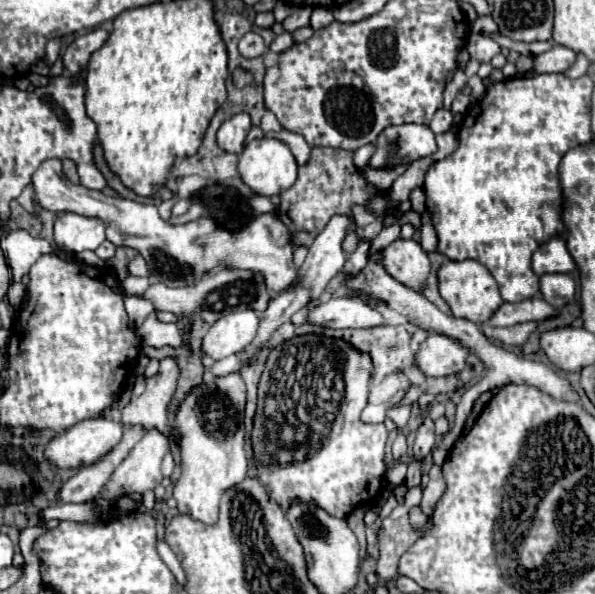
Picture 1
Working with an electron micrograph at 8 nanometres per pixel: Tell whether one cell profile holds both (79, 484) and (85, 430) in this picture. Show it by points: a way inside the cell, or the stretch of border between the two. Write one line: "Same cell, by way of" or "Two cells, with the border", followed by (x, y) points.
Two cells, with the border (76, 469), (89, 467), (112, 451), (122, 440), (125, 428)

